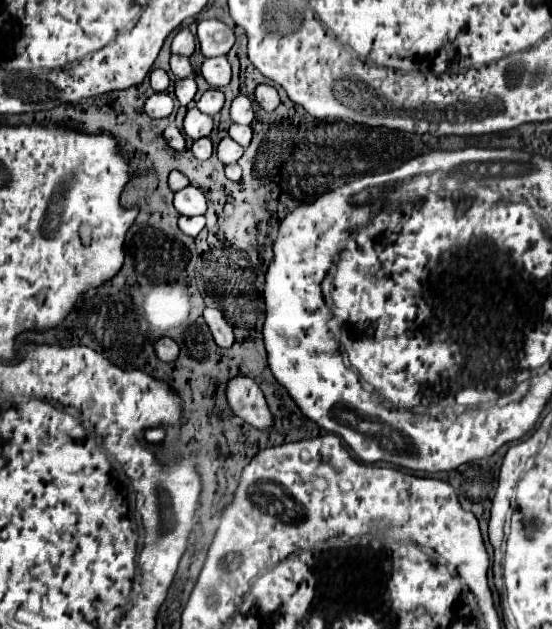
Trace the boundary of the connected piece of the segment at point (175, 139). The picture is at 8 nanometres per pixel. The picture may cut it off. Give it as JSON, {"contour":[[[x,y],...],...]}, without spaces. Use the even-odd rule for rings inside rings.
{"contour":[[[169,125],[165,129],[163,137],[165,137],[165,141],[167,141],[169,147],[173,147],[173,149],[185,149],[185,137],[183,137],[183,133],[175,125]]]}

